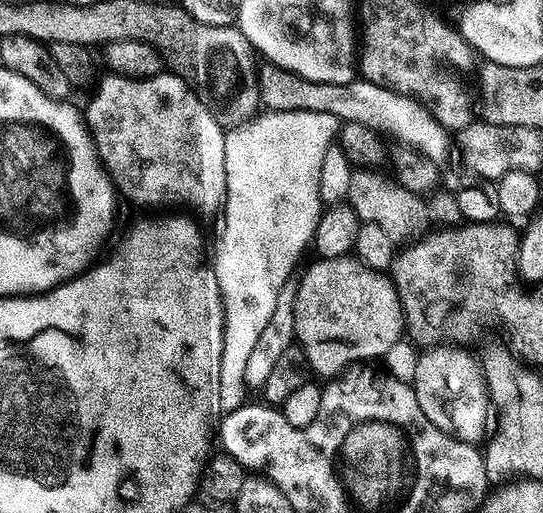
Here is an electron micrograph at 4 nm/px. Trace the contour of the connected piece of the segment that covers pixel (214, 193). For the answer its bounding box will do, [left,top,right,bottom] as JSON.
[86,70,226,216]

